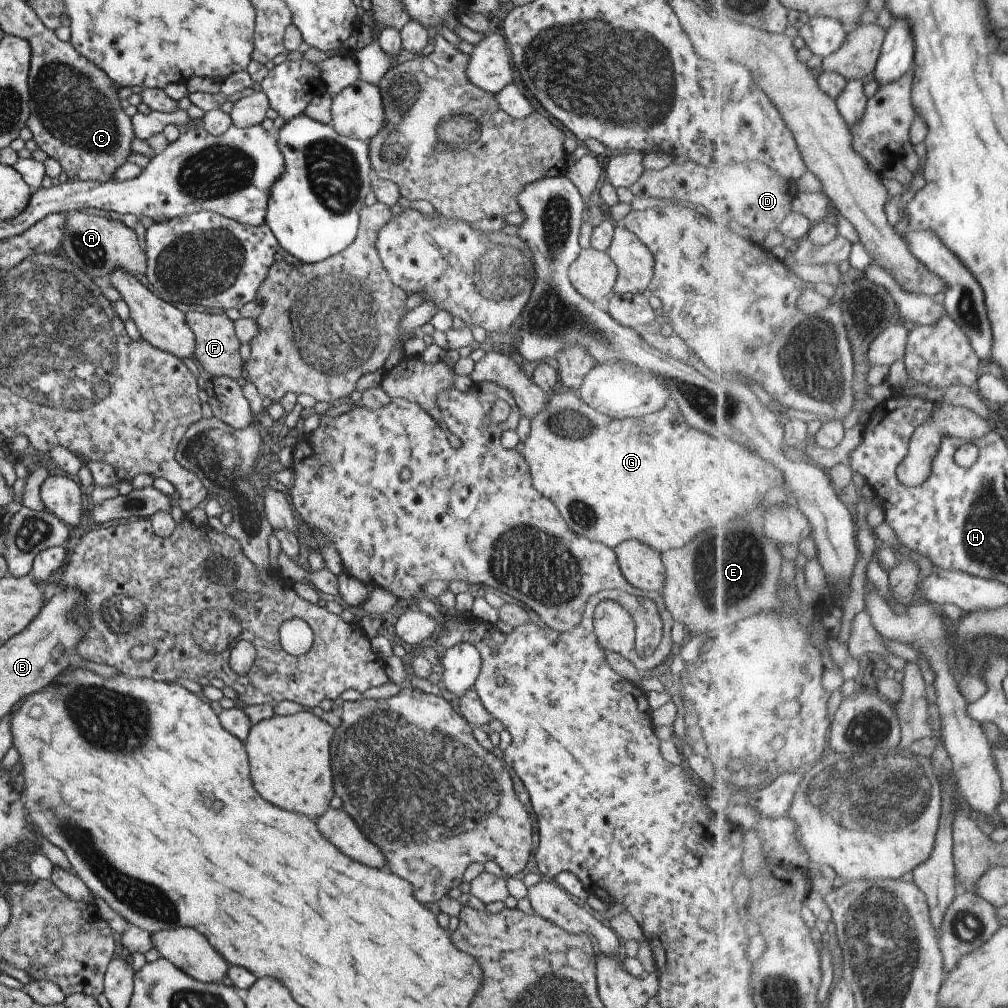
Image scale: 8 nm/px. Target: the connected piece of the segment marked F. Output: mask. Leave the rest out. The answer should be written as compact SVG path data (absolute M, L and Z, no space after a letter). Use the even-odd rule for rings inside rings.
M187 312L184 324L194 337L193 360L203 375L210 377L223 376L242 382L244 377L243 362L238 354L239 342L234 336L232 321L223 314L209 312Z

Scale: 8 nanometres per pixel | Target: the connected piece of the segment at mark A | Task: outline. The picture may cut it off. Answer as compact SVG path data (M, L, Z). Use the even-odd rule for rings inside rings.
M68 211L64 218L59 252L87 274L87 277L93 280L107 276L114 269L122 269L131 274L146 272L143 244L138 242L134 232L121 221L107 220L95 214L79 211Z

